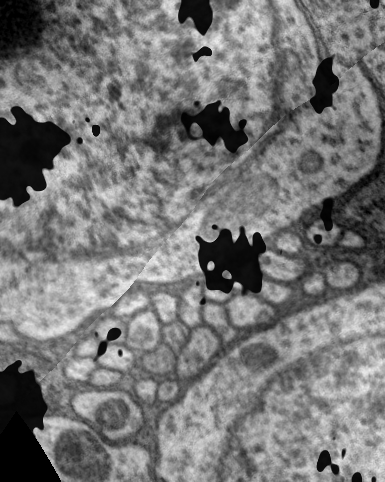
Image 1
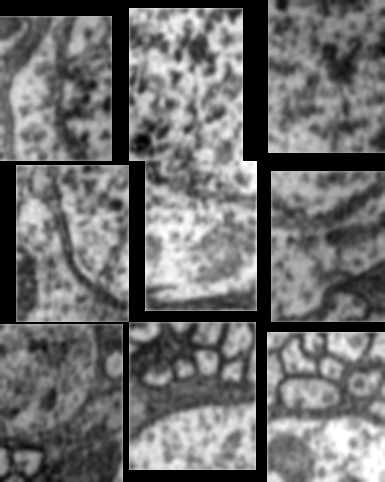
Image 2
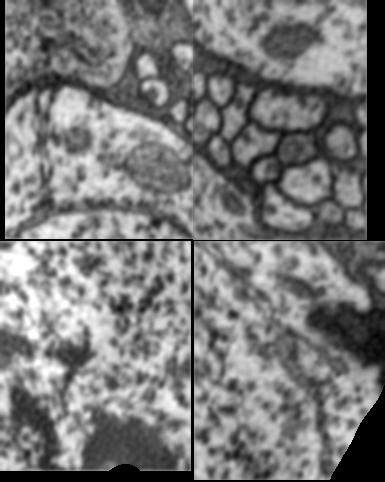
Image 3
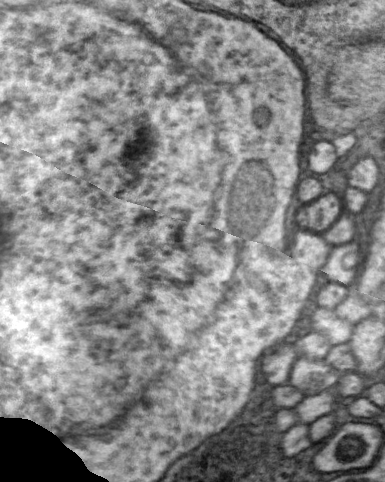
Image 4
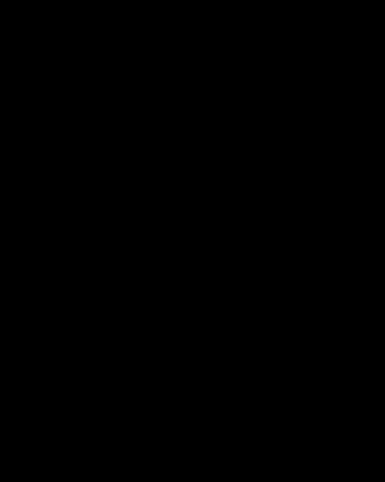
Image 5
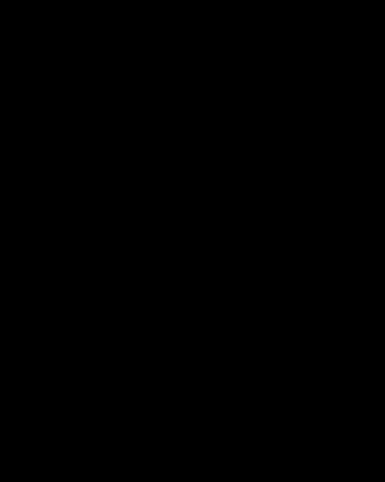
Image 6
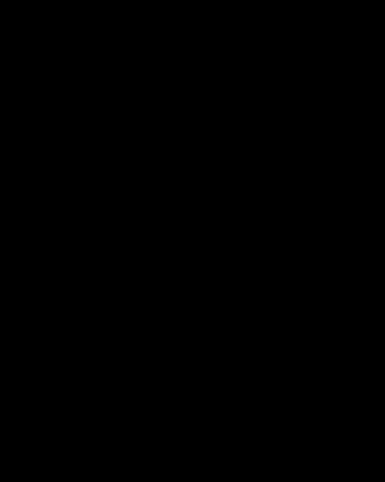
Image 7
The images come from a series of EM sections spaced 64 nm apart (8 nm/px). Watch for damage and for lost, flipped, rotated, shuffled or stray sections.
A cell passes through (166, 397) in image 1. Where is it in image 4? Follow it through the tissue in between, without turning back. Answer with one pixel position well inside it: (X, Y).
(379, 393)

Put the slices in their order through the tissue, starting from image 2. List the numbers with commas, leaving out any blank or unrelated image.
2, 3, 4, 1

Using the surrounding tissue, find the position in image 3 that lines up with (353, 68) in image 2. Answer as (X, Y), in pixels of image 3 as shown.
(200, 380)

